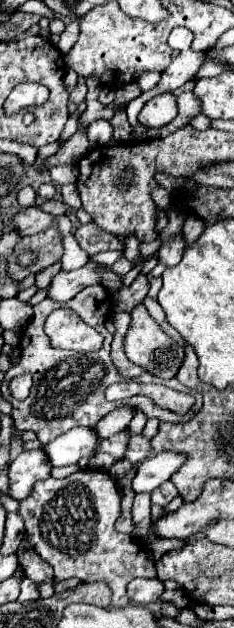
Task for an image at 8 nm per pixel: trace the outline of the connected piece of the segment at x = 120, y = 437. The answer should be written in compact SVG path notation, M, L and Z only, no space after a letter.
M126 428L126 430L114 434L112 438L102 440L98 452L108 452L108 454L112 454L116 460L122 460L124 452L126 452L126 446L128 446L128 440L130 440L130 430Z

